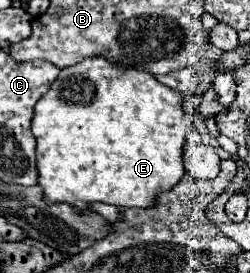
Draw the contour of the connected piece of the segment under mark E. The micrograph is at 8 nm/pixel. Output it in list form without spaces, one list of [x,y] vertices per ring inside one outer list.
[[[92,57],[88,61],[82,61],[80,65],[72,65],[68,69],[62,69],[56,81],[50,85],[48,93],[40,97],[40,101],[34,107],[34,119],[32,119],[32,133],[38,141],[36,145],[36,161],[38,161],[38,171],[40,171],[40,187],[44,189],[44,199],[54,205],[54,203],[68,203],[72,205],[78,213],[90,213],[90,203],[108,203],[116,207],[154,207],[156,197],[164,191],[170,191],[184,175],[184,149],[186,149],[186,137],[192,131],[192,123],[188,117],[184,117],[184,99],[180,93],[168,89],[166,85],[158,83],[150,73],[136,71],[136,69],[120,69],[102,57]]]

